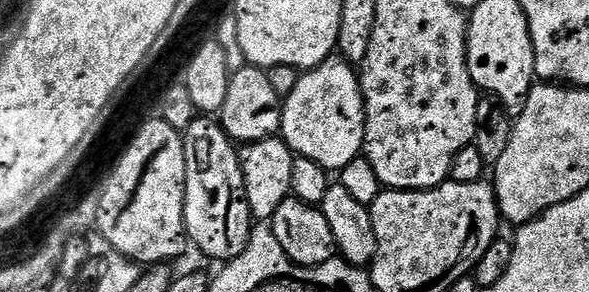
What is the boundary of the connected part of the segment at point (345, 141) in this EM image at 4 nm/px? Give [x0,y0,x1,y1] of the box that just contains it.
[280,55,365,171]

